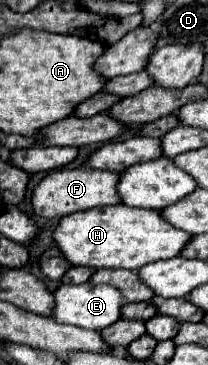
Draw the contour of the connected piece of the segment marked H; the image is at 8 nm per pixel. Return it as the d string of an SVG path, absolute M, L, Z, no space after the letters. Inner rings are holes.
M125 204L101 206L61 218L55 234L57 248L73 266L89 268L141 268L157 260L181 256L191 234L169 224L161 212L131 208Z

